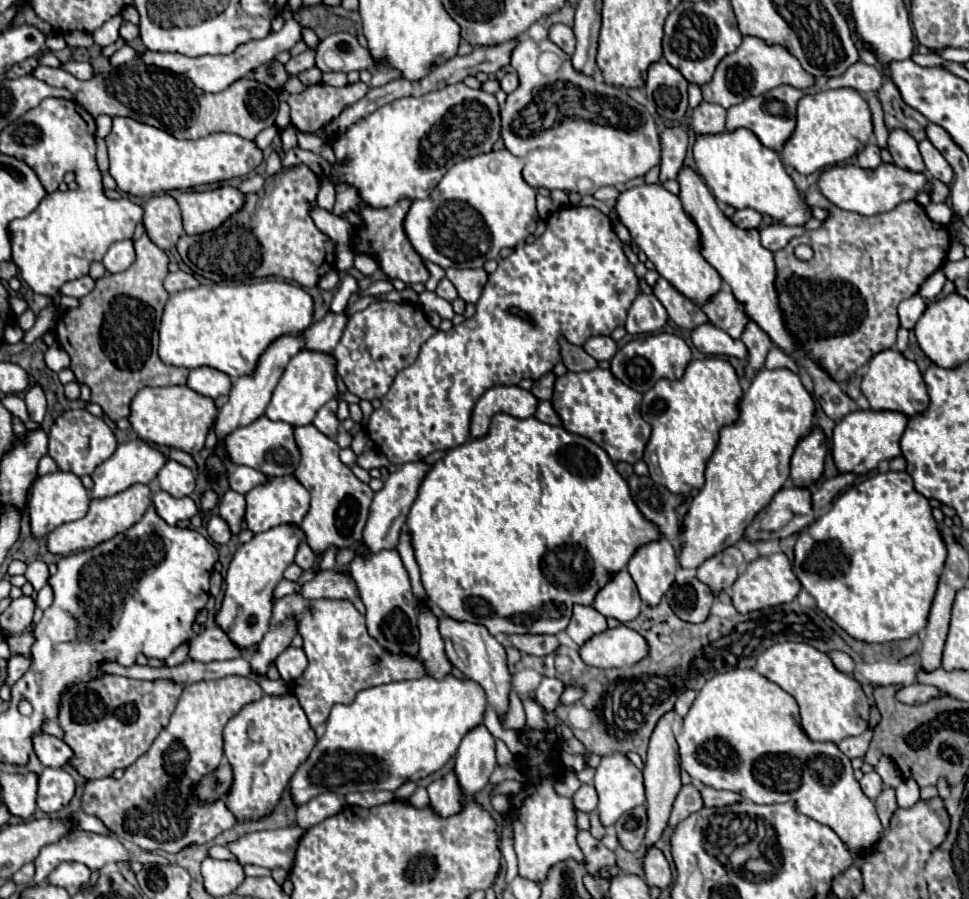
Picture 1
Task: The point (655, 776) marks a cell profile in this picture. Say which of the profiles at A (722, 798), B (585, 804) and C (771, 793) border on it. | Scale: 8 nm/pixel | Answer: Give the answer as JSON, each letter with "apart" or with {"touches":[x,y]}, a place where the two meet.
{"A":"apart","B":"apart","C":{"touches":[678,751]}}

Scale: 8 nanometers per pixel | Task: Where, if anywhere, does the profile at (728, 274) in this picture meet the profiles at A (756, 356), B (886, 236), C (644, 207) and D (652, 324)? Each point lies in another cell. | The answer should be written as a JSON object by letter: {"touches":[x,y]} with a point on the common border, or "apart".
{"A":{"touches":[762,329]},"B":{"touches":[779,304]},"C":{"touches":[698,238]},"D":"apart"}

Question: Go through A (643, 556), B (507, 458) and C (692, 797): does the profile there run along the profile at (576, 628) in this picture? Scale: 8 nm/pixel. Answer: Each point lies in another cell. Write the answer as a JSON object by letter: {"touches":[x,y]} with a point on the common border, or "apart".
{"A":"apart","B":{"touches":[572,609]},"C":"apart"}

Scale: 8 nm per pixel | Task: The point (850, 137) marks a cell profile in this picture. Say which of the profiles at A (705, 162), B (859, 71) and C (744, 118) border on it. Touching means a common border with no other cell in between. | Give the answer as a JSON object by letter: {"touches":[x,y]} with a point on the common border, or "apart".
{"A":{"touches":[780,159]},"B":{"touches":[843,87]},"C":{"touches":[795,122]}}

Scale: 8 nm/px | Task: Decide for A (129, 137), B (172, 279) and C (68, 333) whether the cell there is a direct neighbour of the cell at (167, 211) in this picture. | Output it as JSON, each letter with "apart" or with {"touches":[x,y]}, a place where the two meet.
{"A":{"touches":[158,193]},"B":"apart","C":{"touches":[154,243]}}

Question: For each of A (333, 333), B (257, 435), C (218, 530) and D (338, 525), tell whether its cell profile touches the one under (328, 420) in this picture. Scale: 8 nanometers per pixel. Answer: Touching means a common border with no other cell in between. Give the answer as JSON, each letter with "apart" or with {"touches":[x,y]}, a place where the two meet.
{"A":"apart","B":"apart","C":"apart","D":{"touches":[320,431]}}

